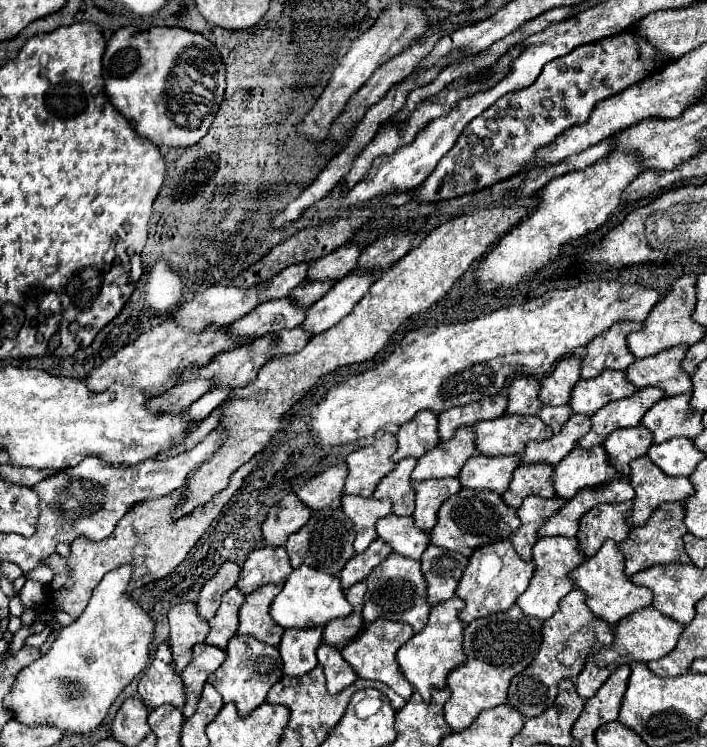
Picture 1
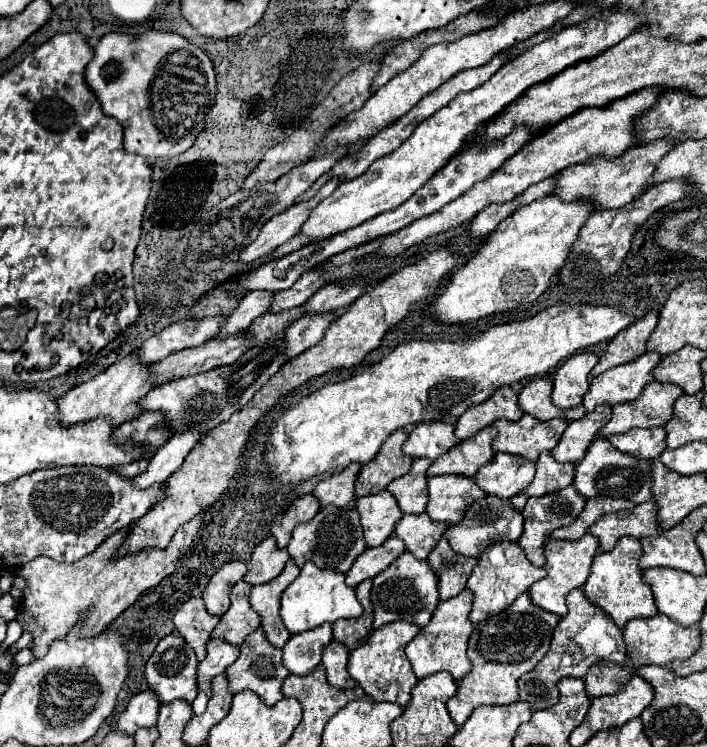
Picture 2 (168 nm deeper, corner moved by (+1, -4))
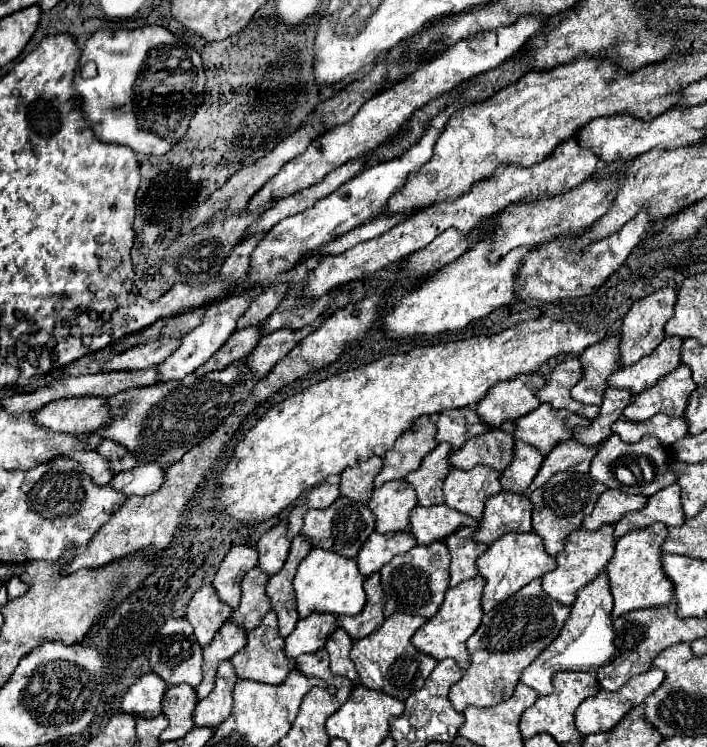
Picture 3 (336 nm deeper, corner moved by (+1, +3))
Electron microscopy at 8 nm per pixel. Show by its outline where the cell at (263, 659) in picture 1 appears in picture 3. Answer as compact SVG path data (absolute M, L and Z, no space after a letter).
M271 611L265 615L261 625L247 635L247 645L231 657L231 663L237 671L239 679L253 679L259 683L269 683L269 685L279 685L285 681L289 671L295 667L295 659L285 655L283 649L283 637L279 635L279 625L277 625L277 615Z

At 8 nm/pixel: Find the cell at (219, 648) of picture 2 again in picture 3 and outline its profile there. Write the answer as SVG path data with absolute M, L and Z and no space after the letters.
M227 621L217 631L217 637L213 637L213 641L203 649L203 681L195 687L199 699L205 699L211 693L217 665L225 659L231 659L239 649L243 649L243 645L247 645L247 633L241 629L241 625Z

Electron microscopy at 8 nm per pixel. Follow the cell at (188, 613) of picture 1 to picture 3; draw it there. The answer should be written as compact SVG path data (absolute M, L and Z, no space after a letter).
M203 585L189 601L185 617L193 625L197 641L207 647L221 625L231 617L231 611L227 603L219 601L213 585Z

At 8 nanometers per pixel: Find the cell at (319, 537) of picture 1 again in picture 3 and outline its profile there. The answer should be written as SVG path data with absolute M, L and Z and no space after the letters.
M339 497L331 507L327 509L313 509L305 513L305 525L303 535L307 535L313 541L313 547L321 547L327 551L333 551L341 557L355 559L361 545L367 541L367 537L375 531L375 519L367 505L353 503L347 497Z

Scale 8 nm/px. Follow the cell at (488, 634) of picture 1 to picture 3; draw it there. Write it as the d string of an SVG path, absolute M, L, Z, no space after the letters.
M533 579L507 601L485 613L479 629L467 639L467 649L477 651L471 655L471 665L463 679L451 687L449 699L453 707L465 711L469 705L495 707L497 703L507 701L519 683L521 671L529 667L533 659L561 633L569 613L571 607L553 601L541 589L541 579Z

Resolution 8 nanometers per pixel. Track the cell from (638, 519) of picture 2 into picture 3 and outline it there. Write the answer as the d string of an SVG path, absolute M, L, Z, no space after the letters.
M677 483L661 489L659 493L649 497L645 509L627 513L621 521L617 521L613 525L615 527L615 537L619 539L633 529L643 529L643 527L649 527L657 521L665 523L667 527L683 525L685 513L681 509L681 499L679 497L681 497L681 487Z

